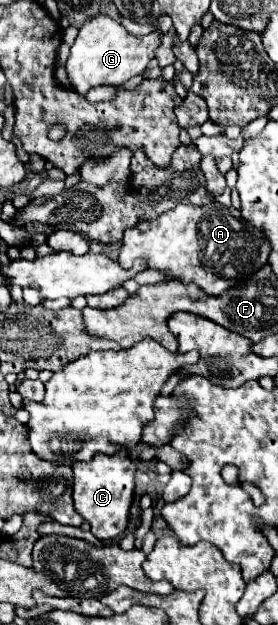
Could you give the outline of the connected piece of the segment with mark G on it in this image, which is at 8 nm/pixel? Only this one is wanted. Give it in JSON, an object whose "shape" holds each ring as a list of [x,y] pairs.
{"shape":[[[97,16],[93,20],[87,20],[81,26],[81,30],[71,46],[71,54],[65,64],[67,80],[69,80],[71,88],[75,92],[79,92],[81,96],[85,96],[95,86],[103,86],[103,84],[121,86],[129,78],[145,72],[145,68],[147,68],[149,60],[155,56],[155,48],[159,44],[161,44],[161,40],[159,40],[157,32],[143,36],[143,38],[135,38],[113,18]]]}

